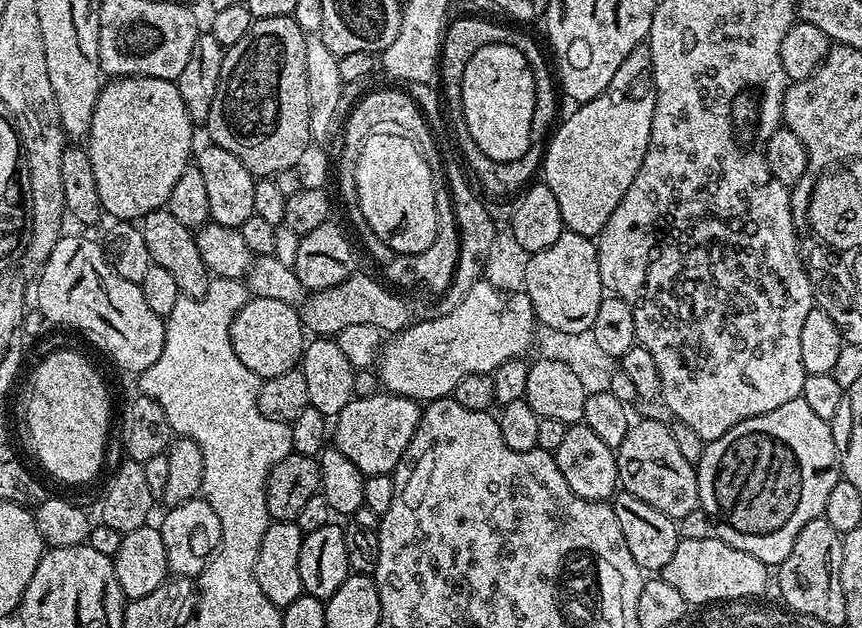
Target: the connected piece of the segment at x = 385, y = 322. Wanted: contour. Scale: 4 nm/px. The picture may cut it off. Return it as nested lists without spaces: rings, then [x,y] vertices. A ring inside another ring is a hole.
[[[357,270],[338,286],[324,288],[320,292],[309,291],[298,305],[300,321],[309,333],[320,338],[332,338],[346,327],[366,323],[379,328],[384,334],[398,333],[410,323],[408,304],[402,297],[395,296],[387,283],[384,284],[379,284],[374,277],[367,276],[363,270]]]

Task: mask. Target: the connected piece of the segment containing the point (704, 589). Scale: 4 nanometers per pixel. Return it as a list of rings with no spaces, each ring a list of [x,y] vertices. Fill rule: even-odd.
[[[715,535],[706,538],[690,538],[678,542],[674,558],[666,562],[662,578],[682,594],[693,606],[718,599],[744,600],[747,596],[760,596],[768,584],[769,565],[758,558],[730,546]]]

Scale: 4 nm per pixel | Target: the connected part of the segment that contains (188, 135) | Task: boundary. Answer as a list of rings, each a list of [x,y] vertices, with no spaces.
[[[122,76],[109,79],[98,94],[98,102],[94,106],[94,118],[90,122],[90,130],[86,137],[86,151],[90,158],[90,166],[94,166],[94,179],[98,181],[98,198],[101,209],[107,215],[109,212],[113,216],[111,218],[113,221],[139,222],[146,214],[165,207],[170,198],[170,190],[174,190],[174,182],[178,182],[178,178],[182,178],[182,170],[186,170],[193,159],[192,131],[194,131],[192,119],[190,114],[186,114],[186,105],[182,103],[182,94],[178,94],[178,86],[175,82],[149,76]]]

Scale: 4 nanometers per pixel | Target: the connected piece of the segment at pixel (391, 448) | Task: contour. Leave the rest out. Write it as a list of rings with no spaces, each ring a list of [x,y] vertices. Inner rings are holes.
[[[379,390],[370,397],[355,397],[334,418],[334,447],[358,470],[363,476],[377,476],[378,474],[391,474],[395,472],[406,446],[410,446],[410,438],[414,438],[414,430],[420,421],[422,408],[417,401],[406,398],[405,396],[396,396],[387,390]]]

